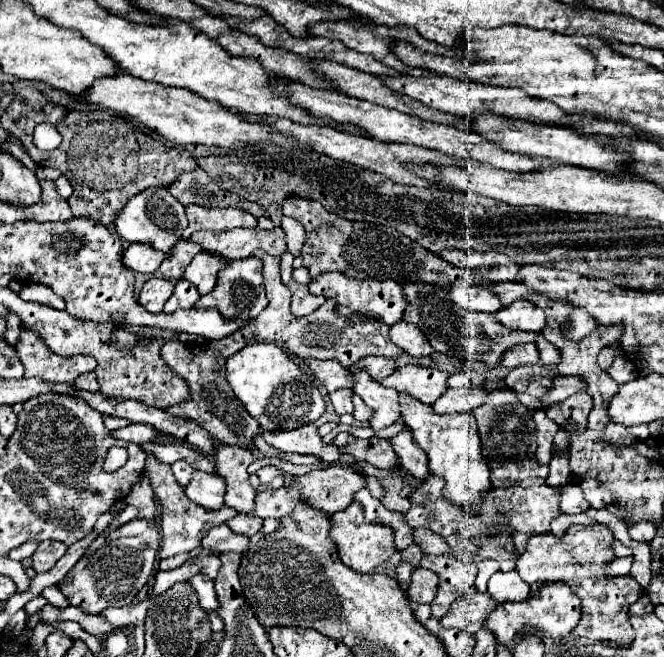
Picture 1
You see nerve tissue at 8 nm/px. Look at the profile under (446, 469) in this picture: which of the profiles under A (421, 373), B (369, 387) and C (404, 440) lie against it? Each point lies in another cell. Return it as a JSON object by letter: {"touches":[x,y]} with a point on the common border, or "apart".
{"A":{"touches":[415,398]},"B":{"touches":[399,404]},"C":{"touches":[422,450]}}

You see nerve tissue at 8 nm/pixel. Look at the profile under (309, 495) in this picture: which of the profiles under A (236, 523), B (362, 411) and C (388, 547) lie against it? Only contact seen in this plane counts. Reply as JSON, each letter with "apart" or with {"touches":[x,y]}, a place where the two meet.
{"A":{"touches":[257,516]},"B":"apart","C":{"touches":[341,510]}}

